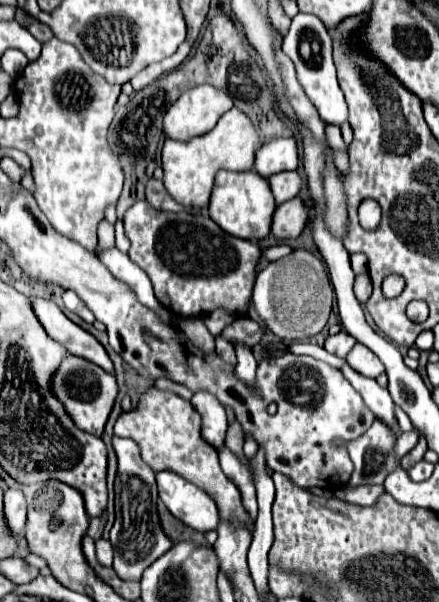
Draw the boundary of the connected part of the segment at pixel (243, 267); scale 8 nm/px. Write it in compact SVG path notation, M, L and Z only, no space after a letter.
M147 200L135 202L127 210L123 224L125 224L125 234L131 240L129 258L147 272L147 276L153 282L155 296L163 306L171 308L179 316L205 316L217 306L225 306L227 310L233 310L237 314L247 312L255 282L255 266L261 258L261 248L255 242L229 236L209 216L155 210Z

